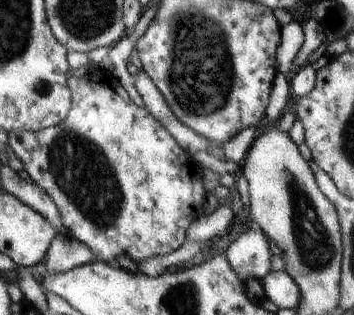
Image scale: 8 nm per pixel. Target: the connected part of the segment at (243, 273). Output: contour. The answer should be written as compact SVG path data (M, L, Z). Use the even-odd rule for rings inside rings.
M261 228L242 233L226 250L229 267L233 269L233 273L237 273L241 283L246 283L249 279L260 281L273 272L271 257L273 255L269 241Z

